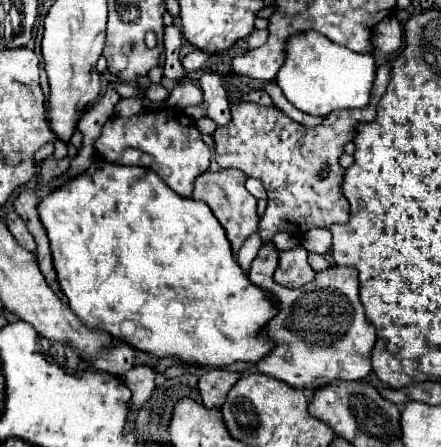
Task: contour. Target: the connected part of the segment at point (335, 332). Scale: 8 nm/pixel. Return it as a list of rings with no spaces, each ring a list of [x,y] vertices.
[[[273,245],[261,247],[249,271],[249,281],[271,293],[279,309],[279,313],[263,327],[265,337],[273,341],[273,349],[257,363],[257,369],[303,391],[313,391],[339,379],[365,379],[371,373],[375,329],[365,319],[359,301],[357,271],[353,267],[333,265],[317,273],[315,281],[299,289],[285,289],[273,281],[277,255],[279,251]]]

